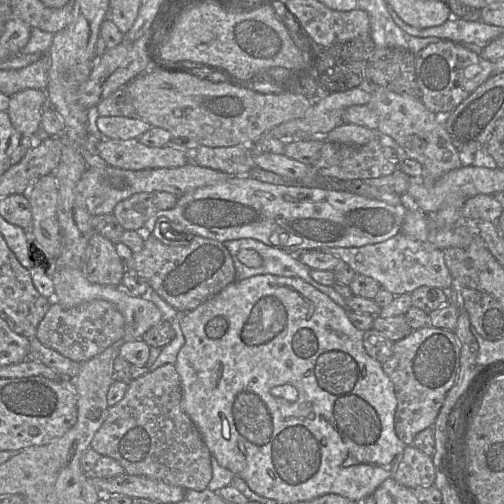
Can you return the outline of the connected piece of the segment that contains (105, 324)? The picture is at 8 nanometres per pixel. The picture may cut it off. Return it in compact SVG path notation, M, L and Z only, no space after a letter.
M96 299L65 309L52 300L47 313L38 325L36 338L43 345L83 364L120 340L124 333L124 317L110 301Z

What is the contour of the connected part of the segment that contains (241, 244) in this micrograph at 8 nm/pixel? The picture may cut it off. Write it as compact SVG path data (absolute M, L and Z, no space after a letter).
M243 238L238 240L230 240L223 243L230 252L232 258L238 258L238 253L241 250L256 251L265 262L263 274L271 274L284 277L298 277L309 283L322 293L330 297L336 304L341 307L347 307L347 302L333 288L316 282L310 275L310 268L297 259L291 258L287 251L268 246L258 240L251 238Z

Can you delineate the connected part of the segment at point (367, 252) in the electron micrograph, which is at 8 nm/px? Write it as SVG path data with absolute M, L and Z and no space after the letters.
M401 232L383 242L361 247L324 247L313 250L335 255L357 274L375 279L381 288L395 296L412 293L422 286L446 289L455 285L454 278L446 266L443 250L430 242L413 239Z

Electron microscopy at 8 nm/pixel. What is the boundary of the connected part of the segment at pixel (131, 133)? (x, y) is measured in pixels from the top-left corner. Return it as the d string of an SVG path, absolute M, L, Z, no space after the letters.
M100 116L97 126L106 138L129 140L138 138L152 126L142 118L123 116Z

